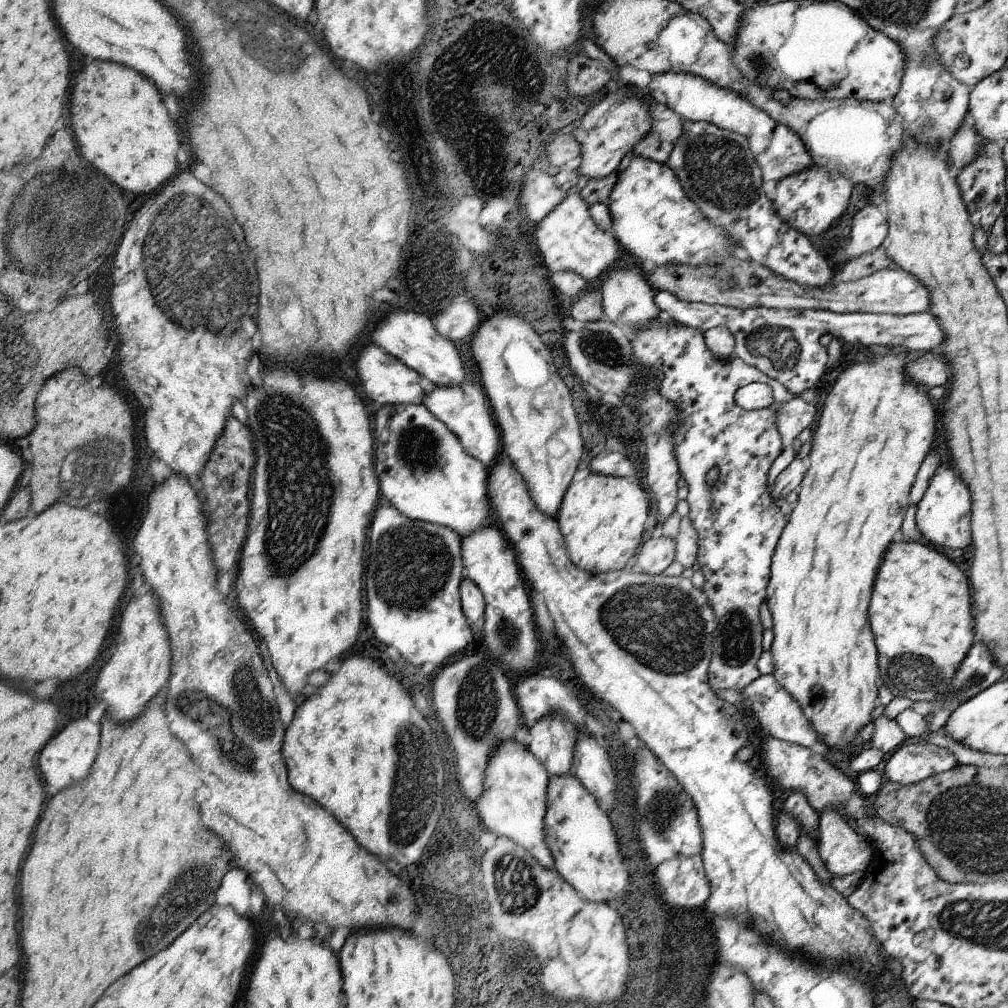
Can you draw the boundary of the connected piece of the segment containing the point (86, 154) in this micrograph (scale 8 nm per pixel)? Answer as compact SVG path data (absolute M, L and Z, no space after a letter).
M99 60L83 64L73 78L73 92L69 92L69 124L77 132L77 150L81 156L125 192L151 194L175 174L175 154L179 148L177 126L169 118L153 82L123 64Z

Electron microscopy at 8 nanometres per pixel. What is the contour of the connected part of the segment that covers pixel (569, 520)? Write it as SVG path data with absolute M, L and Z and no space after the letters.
M589 474L581 482L573 482L567 488L567 494L563 496L563 504L559 508L557 524L565 538L569 560L585 572L607 574L607 572L625 570L631 564L629 558L635 554L635 548L641 544L641 532L647 516L649 516L649 502L647 502L647 494L641 488L631 486L627 478Z

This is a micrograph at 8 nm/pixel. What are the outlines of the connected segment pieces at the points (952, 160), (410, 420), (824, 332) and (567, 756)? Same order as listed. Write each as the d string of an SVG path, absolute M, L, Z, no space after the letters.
M961 124L961 128L951 138L951 142L947 144L947 150L945 150L945 154L947 154L945 162L947 162L949 170L953 170L953 174L959 174L967 164L971 164L977 158L979 150L983 148L983 142L985 140L981 140L977 136L973 126Z
M423 404L381 406L375 414L373 436L377 436L381 494L397 512L411 520L447 526L461 538L485 528L489 514L485 468L479 460L469 458L461 440Z
M655 292L655 306L661 310L665 320L673 320L681 326L691 326L699 332L705 332L711 326L725 326L735 338L735 354L749 366L759 368L769 378L781 382L795 398L803 390L815 388L817 380L823 376L827 362L827 348L819 344L821 336L833 336L847 344L861 344L865 348L901 348L907 352L913 350L933 350L941 344L941 328L933 314L909 314L909 316L891 316L891 314L835 314L827 310L769 310L769 308L723 308L709 304L689 304L679 302L669 292Z
M547 714L543 718L539 718L531 728L529 728L529 736L531 742L527 746L529 752L533 752L533 756L537 756L537 760L541 764L545 764L549 776L565 776L571 772L573 768L573 754L575 754L575 728L571 726L573 722L563 716L563 714Z

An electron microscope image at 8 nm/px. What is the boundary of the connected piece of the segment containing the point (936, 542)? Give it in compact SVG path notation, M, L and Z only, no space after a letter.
M949 460L949 468L943 464L935 470L935 474L929 480L929 488L925 490L923 498L917 504L915 510L915 524L921 536L927 544L933 548L967 548L971 544L971 494L963 480L959 478L959 472L953 468Z

